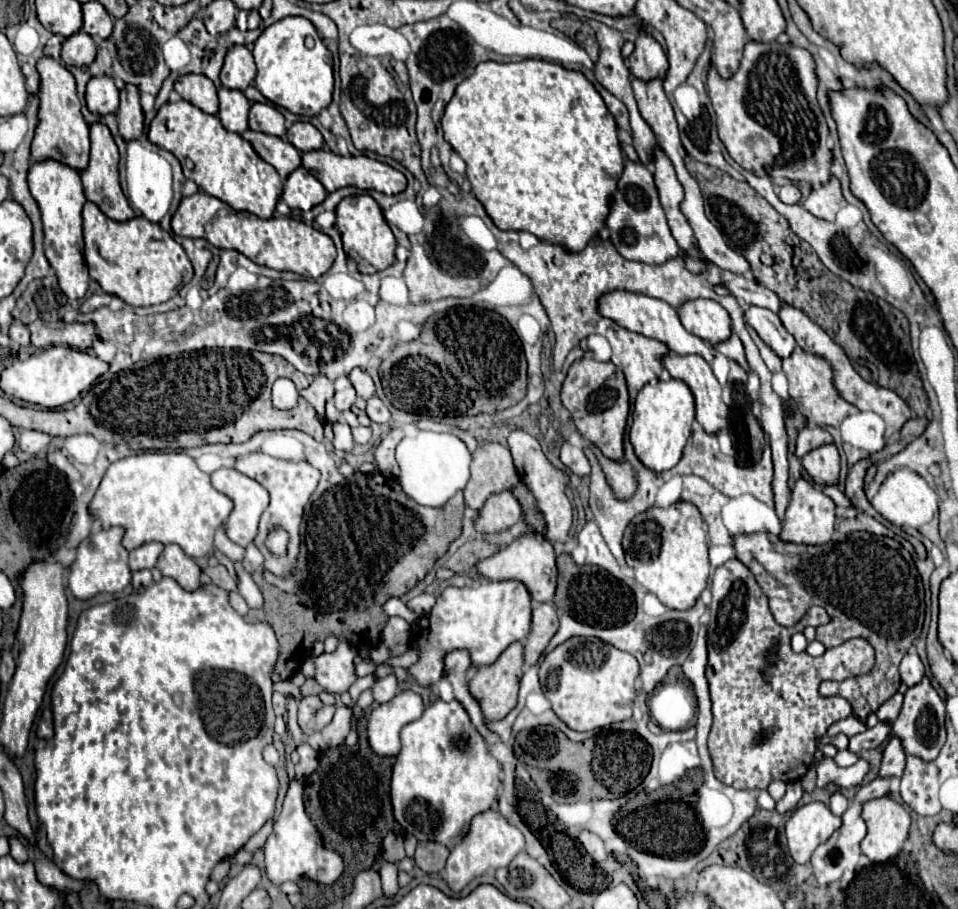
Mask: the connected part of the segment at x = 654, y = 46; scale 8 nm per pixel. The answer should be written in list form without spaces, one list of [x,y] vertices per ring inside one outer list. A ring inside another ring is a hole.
[[[647,32],[639,34],[635,40],[635,52],[629,56],[631,74],[643,82],[651,82],[655,78],[665,80],[667,64],[669,62],[661,44]]]

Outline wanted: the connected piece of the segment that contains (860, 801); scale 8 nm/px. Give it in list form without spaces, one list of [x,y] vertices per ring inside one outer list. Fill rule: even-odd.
[[[875,778],[875,780],[871,780],[869,784],[861,786],[861,788],[857,790],[855,798],[849,802],[847,812],[841,816],[841,820],[843,820],[841,828],[835,830],[833,836],[831,836],[827,842],[823,842],[823,844],[813,852],[813,856],[811,856],[811,866],[813,866],[813,874],[815,874],[815,878],[817,878],[819,884],[829,884],[829,882],[839,880],[841,874],[843,874],[847,868],[853,868],[853,866],[857,864],[857,860],[859,860],[859,856],[861,856],[859,844],[861,844],[863,836],[867,834],[867,826],[865,826],[865,822],[863,822],[863,818],[861,818],[861,806],[865,804],[865,800],[873,800],[873,798],[885,796],[885,794],[887,794],[887,788],[889,788],[889,780],[887,780],[887,778]]]

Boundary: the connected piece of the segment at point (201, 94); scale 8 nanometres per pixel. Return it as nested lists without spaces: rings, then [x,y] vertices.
[[[187,74],[175,82],[175,90],[181,94],[183,100],[191,102],[193,106],[201,108],[207,114],[219,112],[219,98],[217,88],[207,76],[203,74]]]

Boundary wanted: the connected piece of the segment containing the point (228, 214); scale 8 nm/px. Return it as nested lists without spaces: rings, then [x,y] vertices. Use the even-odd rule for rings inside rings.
[[[197,192],[181,200],[177,212],[173,214],[171,228],[177,236],[205,238],[215,248],[237,250],[249,260],[253,260],[255,264],[281,270],[281,272],[295,272],[299,276],[313,278],[313,280],[323,276],[333,266],[333,260],[335,260],[333,240],[327,234],[307,226],[305,222],[297,222],[291,218],[287,220],[281,216],[263,220],[249,212],[237,212],[229,204],[205,192]]]

